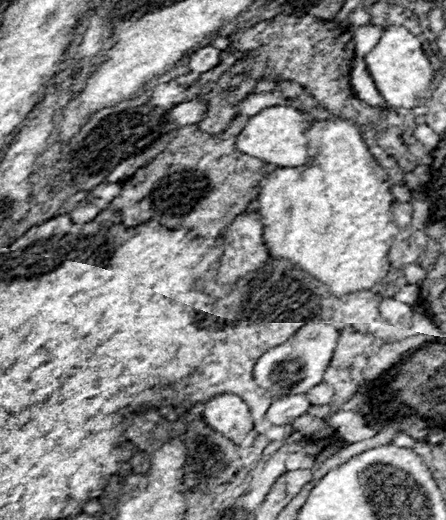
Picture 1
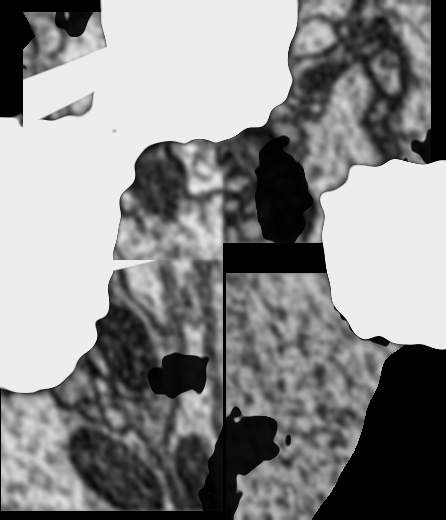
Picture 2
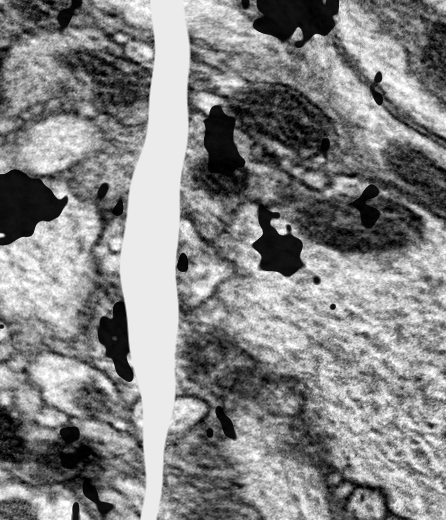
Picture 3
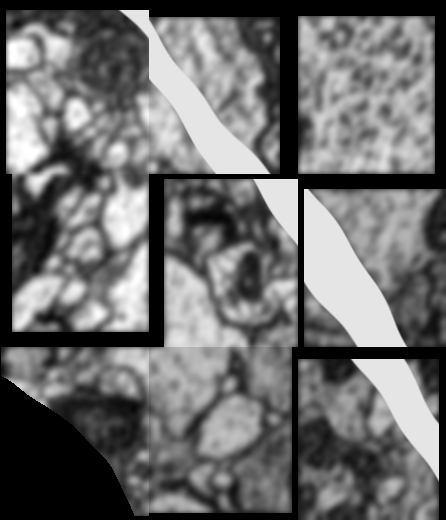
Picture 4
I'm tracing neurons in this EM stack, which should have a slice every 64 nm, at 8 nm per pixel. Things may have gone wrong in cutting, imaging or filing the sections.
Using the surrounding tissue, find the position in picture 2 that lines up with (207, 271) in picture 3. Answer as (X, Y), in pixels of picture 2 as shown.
(211, 175)

